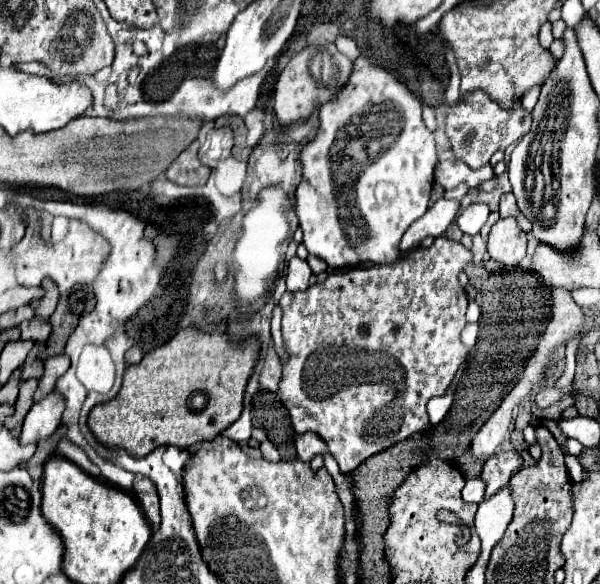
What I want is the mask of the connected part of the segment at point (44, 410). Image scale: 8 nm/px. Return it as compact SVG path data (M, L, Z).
M56 391L46 395L42 401L34 403L24 419L20 441L32 443L32 441L42 441L42 439L50 437L56 431L56 427L60 425L64 407L66 407L66 401Z

